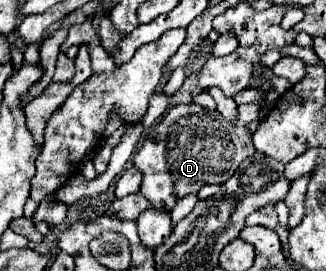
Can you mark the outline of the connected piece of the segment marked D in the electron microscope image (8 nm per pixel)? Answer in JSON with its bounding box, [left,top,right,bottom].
[133,103,259,213]

